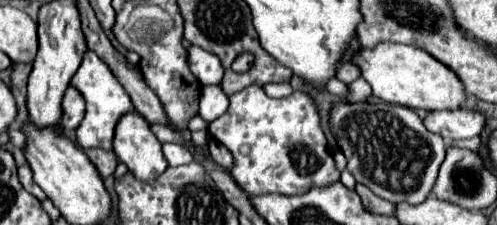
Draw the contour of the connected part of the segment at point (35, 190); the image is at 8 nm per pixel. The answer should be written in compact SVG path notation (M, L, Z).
M24 165L24 167L20 167L18 169L18 173L20 173L20 183L24 185L24 189L28 191L28 193L32 193L36 199L40 199L40 201L44 201L46 199L46 195L44 195L44 191L34 183L34 177L32 177L32 169L28 167L28 165Z

